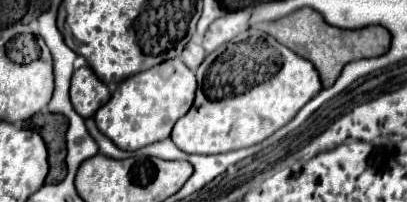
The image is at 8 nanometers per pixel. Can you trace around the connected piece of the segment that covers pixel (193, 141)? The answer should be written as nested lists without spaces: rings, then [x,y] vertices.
[[[266,33],[248,35],[240,43],[228,43],[206,55],[202,65],[196,69],[198,79],[198,91],[194,105],[190,111],[176,121],[172,129],[172,141],[186,153],[228,153],[242,147],[252,147],[256,143],[262,143],[268,139],[274,131],[284,127],[288,121],[294,119],[294,115],[322,89],[318,71],[314,65],[296,53],[292,53],[288,47],[280,45],[276,39],[272,39]]]

